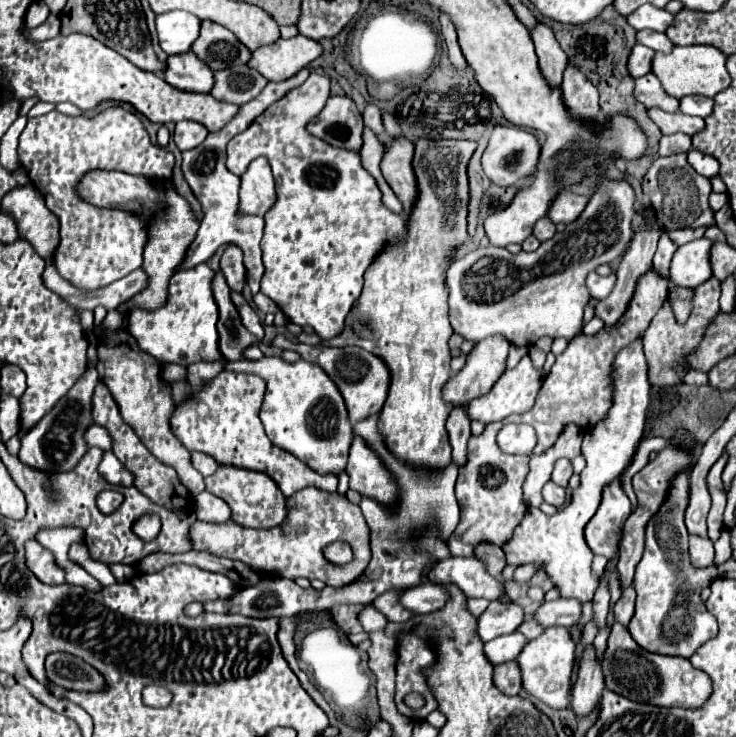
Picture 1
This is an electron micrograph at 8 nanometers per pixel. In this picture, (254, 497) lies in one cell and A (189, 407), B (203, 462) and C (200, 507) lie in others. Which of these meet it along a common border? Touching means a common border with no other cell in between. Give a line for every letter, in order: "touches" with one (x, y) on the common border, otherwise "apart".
A: touches (258, 471)
B: touches (212, 473)
C: touches (221, 499)

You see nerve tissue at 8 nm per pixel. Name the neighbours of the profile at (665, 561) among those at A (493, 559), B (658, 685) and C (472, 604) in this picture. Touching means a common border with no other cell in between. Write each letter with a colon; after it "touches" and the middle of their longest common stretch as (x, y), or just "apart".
A: apart
B: touches (652, 651)
C: apart

